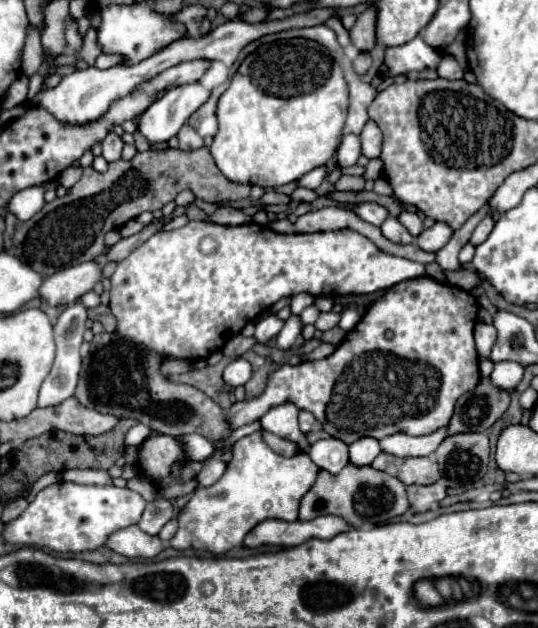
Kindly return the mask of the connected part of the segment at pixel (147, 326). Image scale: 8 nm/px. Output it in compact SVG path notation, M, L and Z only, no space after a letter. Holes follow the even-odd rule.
M190 220L178 230L154 234L126 260L118 262L116 272L110 278L110 312L116 318L116 334L144 344L162 360L196 362L222 350L228 336L236 336L248 322L266 312L280 298L292 298L302 292L308 292L314 298L336 296L336 292L340 296L372 294L420 276L424 276L424 264L386 254L366 236L350 228L314 234L278 234L272 228L254 222L242 226L220 226L206 220ZM208 236L216 242L216 250L212 254L204 254L200 250L200 242Z

